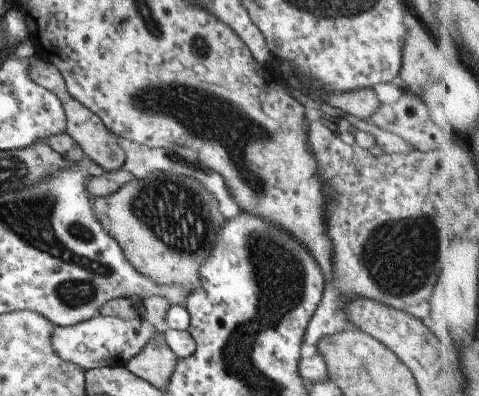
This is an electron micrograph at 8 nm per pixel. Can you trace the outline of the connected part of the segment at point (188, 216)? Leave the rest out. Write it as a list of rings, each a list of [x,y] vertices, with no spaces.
[[[165,172],[162,176],[154,176],[146,180],[130,179],[116,192],[103,197],[90,197],[91,211],[95,218],[103,225],[106,233],[116,241],[124,258],[136,272],[143,274],[157,285],[182,285],[188,293],[199,288],[197,266],[211,256],[211,249],[215,242],[216,232],[225,222],[224,216],[218,211],[218,201],[213,194],[206,192],[198,182],[190,180],[180,174]]]

